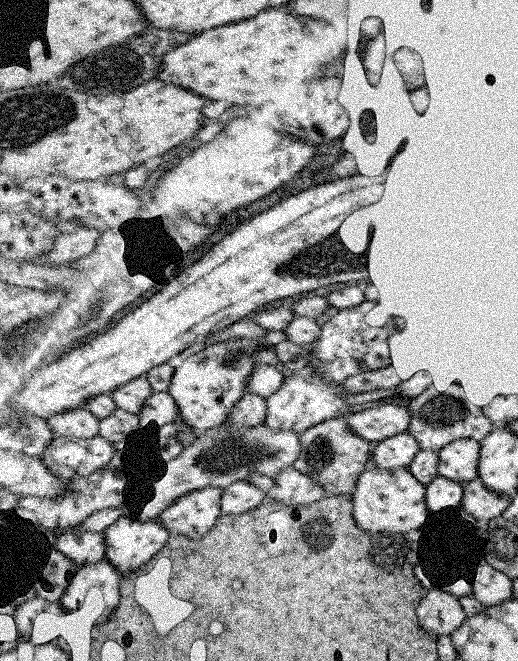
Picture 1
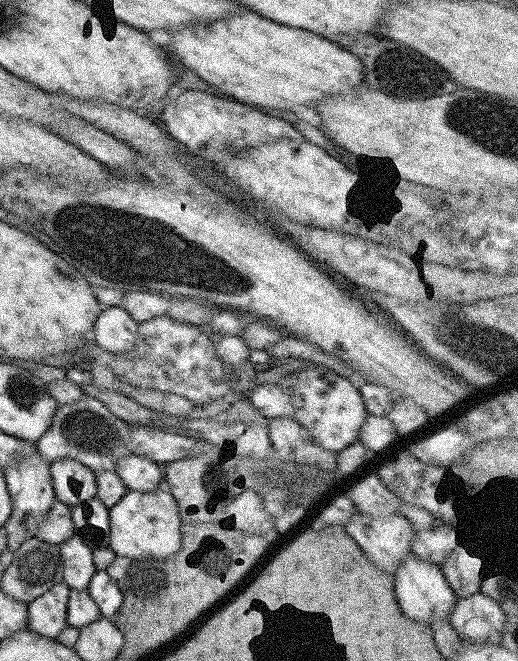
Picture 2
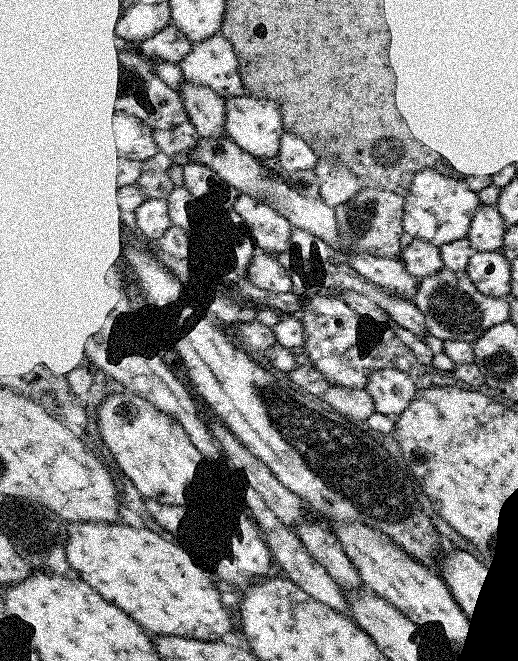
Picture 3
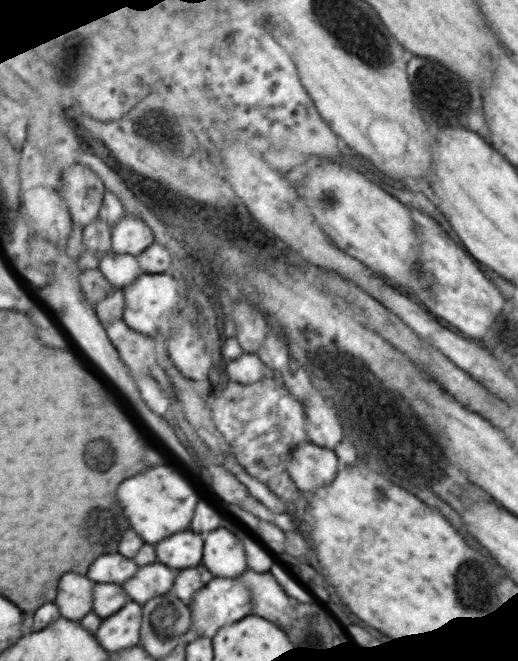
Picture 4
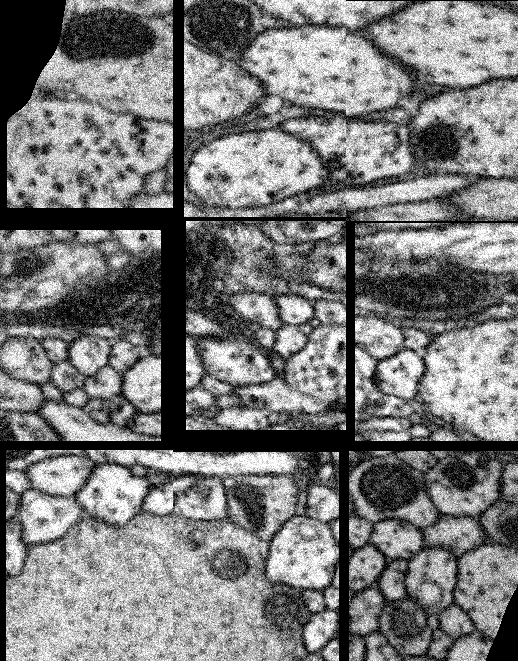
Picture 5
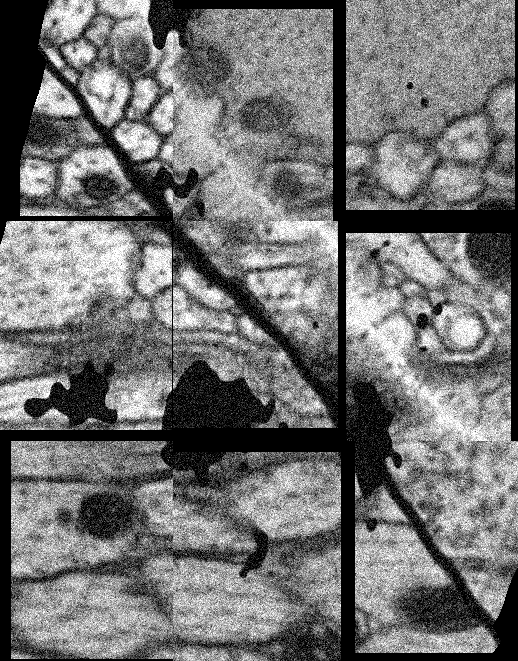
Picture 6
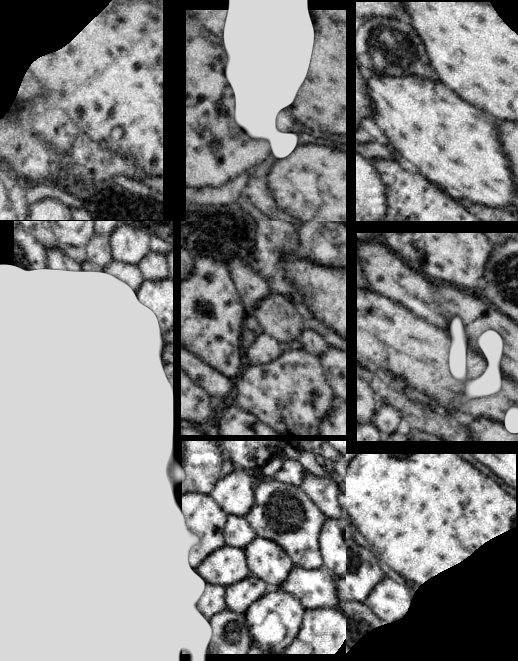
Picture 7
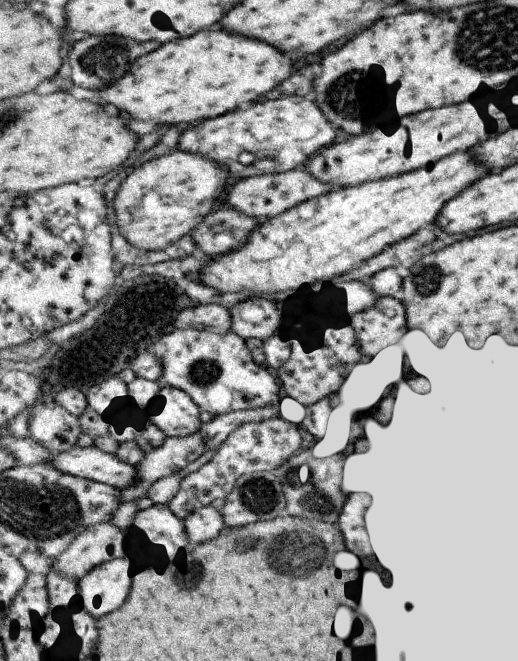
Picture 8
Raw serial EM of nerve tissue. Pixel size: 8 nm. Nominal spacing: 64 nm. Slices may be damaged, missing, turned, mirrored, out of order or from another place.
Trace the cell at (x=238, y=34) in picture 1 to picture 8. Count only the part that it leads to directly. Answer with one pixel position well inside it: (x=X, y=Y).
(x=211, y=75)

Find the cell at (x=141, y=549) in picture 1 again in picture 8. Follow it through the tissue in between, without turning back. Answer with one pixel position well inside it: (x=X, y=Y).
(x=104, y=590)

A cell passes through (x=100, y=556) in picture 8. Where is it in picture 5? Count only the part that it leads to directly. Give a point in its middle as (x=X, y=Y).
(x=64, y=477)

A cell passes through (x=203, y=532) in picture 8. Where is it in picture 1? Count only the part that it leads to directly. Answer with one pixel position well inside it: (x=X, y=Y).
(x=240, y=498)

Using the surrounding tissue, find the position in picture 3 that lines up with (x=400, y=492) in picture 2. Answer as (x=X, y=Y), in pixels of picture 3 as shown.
(x=180, y=107)

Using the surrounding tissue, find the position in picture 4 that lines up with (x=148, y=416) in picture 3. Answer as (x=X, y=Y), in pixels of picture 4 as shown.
(x=334, y=222)

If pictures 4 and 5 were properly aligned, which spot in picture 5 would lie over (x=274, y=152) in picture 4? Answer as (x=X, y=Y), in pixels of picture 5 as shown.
(x=147, y=177)

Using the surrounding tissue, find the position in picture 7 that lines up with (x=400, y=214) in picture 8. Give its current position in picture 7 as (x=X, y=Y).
(x=448, y=385)

